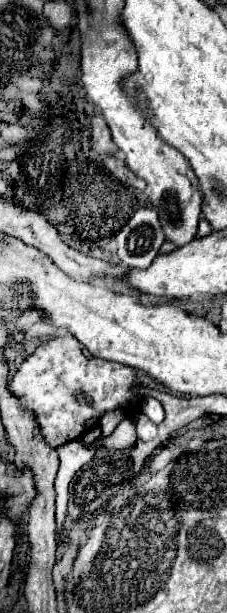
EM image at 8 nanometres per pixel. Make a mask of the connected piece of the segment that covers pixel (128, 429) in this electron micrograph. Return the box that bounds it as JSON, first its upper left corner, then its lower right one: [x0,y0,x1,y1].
[102,420,136,450]

